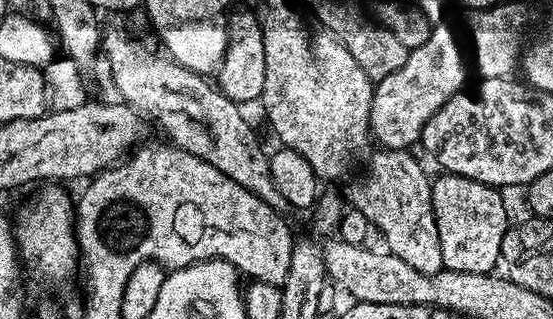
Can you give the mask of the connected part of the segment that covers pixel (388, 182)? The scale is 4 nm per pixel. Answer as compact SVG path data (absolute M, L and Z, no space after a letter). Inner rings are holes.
M389 149L384 154L377 156L377 173L372 184L357 192L354 208L380 230L385 242L383 245L398 256L398 260L406 260L406 264L410 264L410 268L418 268L418 272L437 274L444 269L444 261L442 244L438 240L438 224L432 211L431 177L428 178L409 151Z

